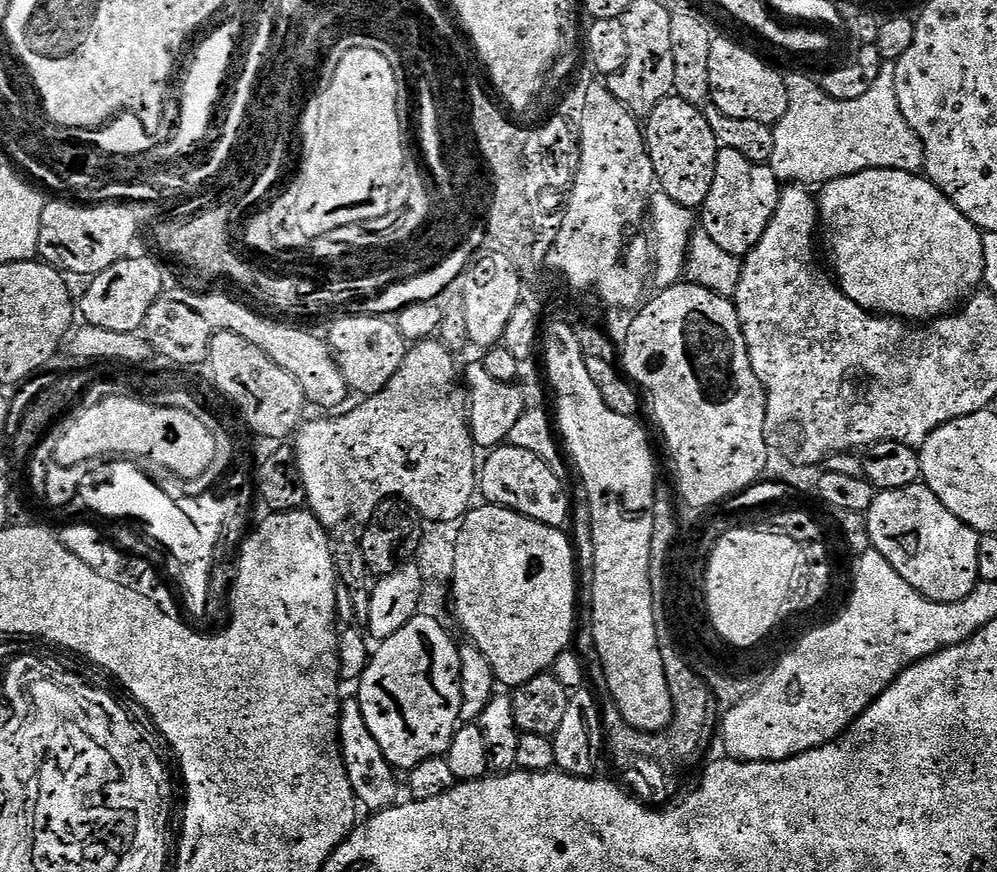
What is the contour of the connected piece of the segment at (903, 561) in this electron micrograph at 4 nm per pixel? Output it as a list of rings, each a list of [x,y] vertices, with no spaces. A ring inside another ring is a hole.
[[[917,482],[902,490],[877,492],[866,519],[875,552],[882,554],[882,558],[886,558],[886,562],[890,562],[890,566],[894,566],[894,570],[898,570],[898,574],[906,578],[906,582],[910,582],[910,586],[914,586],[914,590],[918,590],[918,594],[922,594],[927,600],[939,604],[962,602],[962,598],[969,596],[977,584],[981,583],[978,574],[980,533],[966,526],[966,522],[954,518],[954,514],[950,514],[950,510],[946,510],[946,506],[938,502],[927,484]]]

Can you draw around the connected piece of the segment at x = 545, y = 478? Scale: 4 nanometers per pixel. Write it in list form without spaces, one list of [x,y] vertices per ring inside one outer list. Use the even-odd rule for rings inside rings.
[[[501,446],[491,449],[478,468],[478,492],[487,503],[509,508],[551,528],[563,529],[570,520],[570,492],[550,466],[528,450]]]

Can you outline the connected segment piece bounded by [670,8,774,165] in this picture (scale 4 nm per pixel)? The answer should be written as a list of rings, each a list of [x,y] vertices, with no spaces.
[[[688,8],[682,9],[681,12],[678,12],[678,10],[672,12],[672,17],[670,18],[670,46],[674,49],[674,86],[672,91],[686,102],[690,102],[690,106],[697,108],[702,114],[702,118],[706,118],[706,122],[710,122],[710,130],[714,130],[716,142],[720,148],[738,150],[738,154],[742,154],[745,158],[750,158],[750,162],[771,165],[772,155],[774,154],[773,125],[730,118],[726,114],[722,114],[722,110],[718,110],[714,106],[712,95],[710,94],[710,46],[713,39],[714,31],[712,32],[706,17],[699,16],[698,13],[691,12]]]

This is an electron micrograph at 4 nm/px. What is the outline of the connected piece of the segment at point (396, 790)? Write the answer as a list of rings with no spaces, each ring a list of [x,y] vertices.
[[[341,699],[338,740],[346,778],[350,778],[350,790],[354,790],[357,805],[361,809],[368,808],[367,811],[373,813],[391,808],[397,803],[402,796],[401,781],[400,784],[396,781],[397,769],[392,767],[386,754],[382,754],[378,742],[374,742],[374,734],[370,734],[370,726],[366,726],[366,718],[362,718],[362,706],[359,699]]]

